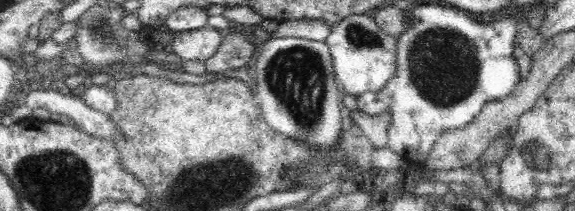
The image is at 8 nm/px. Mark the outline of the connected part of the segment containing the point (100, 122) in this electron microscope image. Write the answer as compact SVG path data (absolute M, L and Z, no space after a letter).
M55 87L48 90L34 90L26 97L25 105L34 110L37 107L46 107L50 114L70 118L71 124L94 137L114 139L119 131L110 122L110 118L101 111L88 107L78 94L59 90Z

